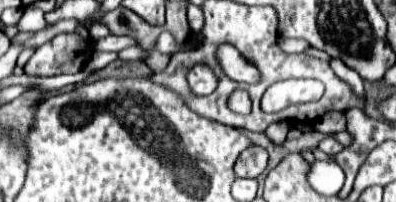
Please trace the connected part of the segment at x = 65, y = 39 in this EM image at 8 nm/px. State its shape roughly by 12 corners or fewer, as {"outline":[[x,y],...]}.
{"outline":[[58,34],[26,62],[28,76],[78,72],[92,42]]}

